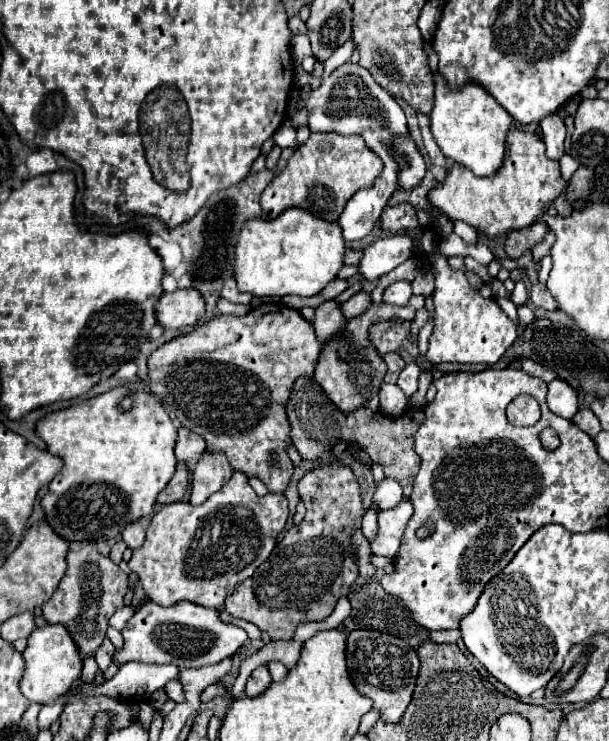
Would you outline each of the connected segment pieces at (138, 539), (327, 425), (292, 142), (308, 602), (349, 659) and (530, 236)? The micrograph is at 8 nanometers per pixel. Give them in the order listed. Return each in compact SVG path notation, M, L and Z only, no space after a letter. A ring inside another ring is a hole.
M140 522L130 524L130 528L126 528L122 532L122 538L124 538L126 546L132 548L132 550L138 548L138 546L142 546L142 542L144 542L144 528L142 528L142 524Z
M300 378L294 384L286 412L288 412L288 420L292 424L292 442L294 442L296 450L302 454L302 458L316 460L316 458L324 456L326 452L330 452L332 446L336 446L340 442L360 444L374 462L384 466L384 474L402 486L406 498L412 494L414 476L416 476L418 464L420 464L420 460L414 452L414 434L418 432L420 424L424 422L422 410L412 408L398 418L390 418L382 412L372 412L368 408L354 410L352 414L342 414L328 400L328 396L322 392L322 388L316 384L314 378L312 380Z
M286 120L282 124L282 128L278 128L278 132L274 134L274 142L280 148L298 148L298 140L296 140L296 128L290 124L290 120Z
M338 462L326 464L322 468L316 468L302 476L298 482L300 498L306 506L306 516L300 526L294 526L286 532L286 536L276 544L270 558L254 572L254 576L246 582L242 582L238 588L234 588L232 596L226 598L224 610L232 614L234 618L242 618L246 622L256 624L260 630L268 632L270 640L286 640L290 642L296 628L304 622L312 620L324 620L330 610L328 606L336 606L336 602L342 596L348 596L356 578L358 578L358 564L352 556L354 552L354 540L352 530L362 526L362 518L366 514L364 502L362 502L362 488L352 474L350 468L344 468Z
M352 630L346 634L346 664L354 688L372 698L372 708L388 724L396 724L412 700L418 678L418 654L404 642L378 630Z
M536 222L530 228L524 228L522 232L510 232L504 250L506 250L508 258L518 260L528 250L532 250L536 244L540 244L546 234L548 234L548 226L544 222Z

